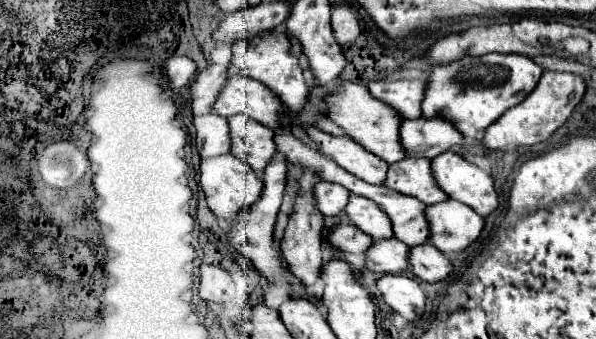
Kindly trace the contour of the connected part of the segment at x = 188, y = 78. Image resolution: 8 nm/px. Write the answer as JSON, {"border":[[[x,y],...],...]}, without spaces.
{"border":[[[170,57],[164,63],[164,71],[172,89],[180,91],[192,85],[192,79],[196,75],[196,63],[188,57]]]}

